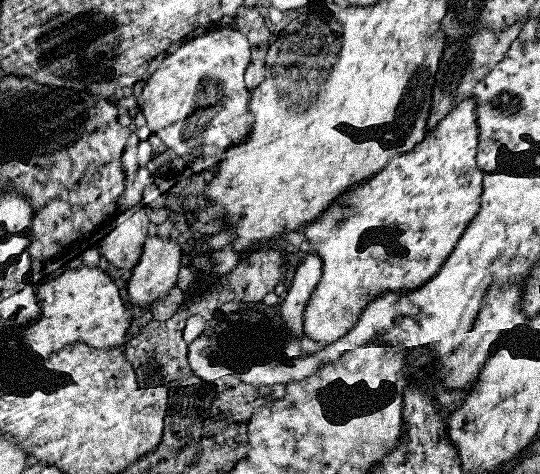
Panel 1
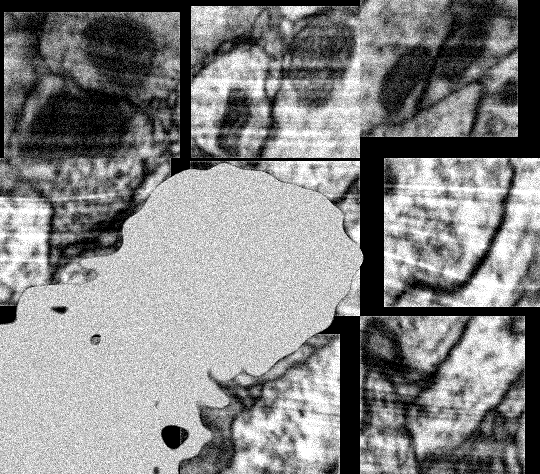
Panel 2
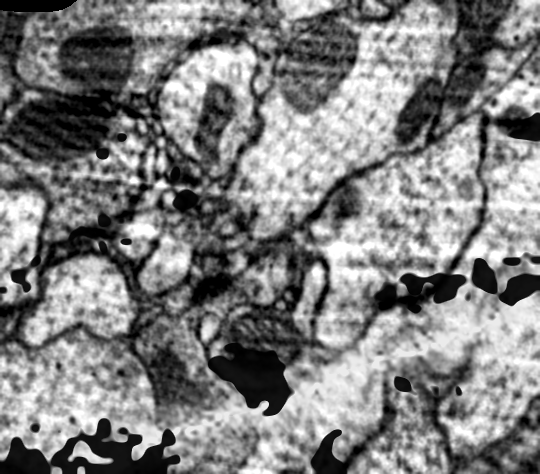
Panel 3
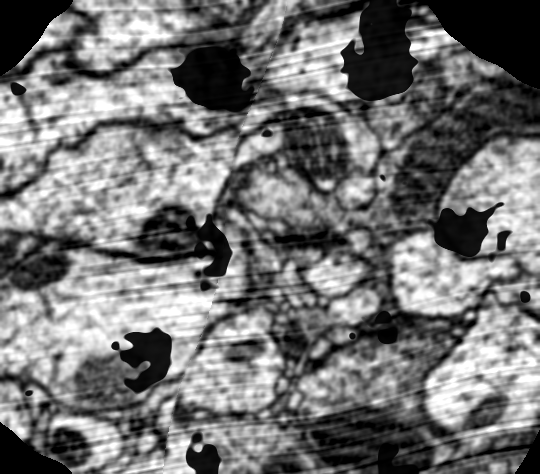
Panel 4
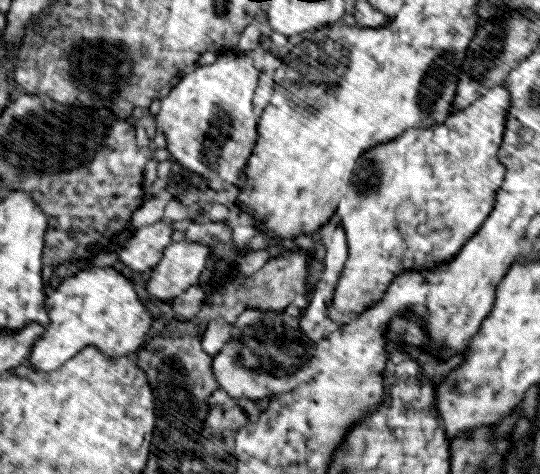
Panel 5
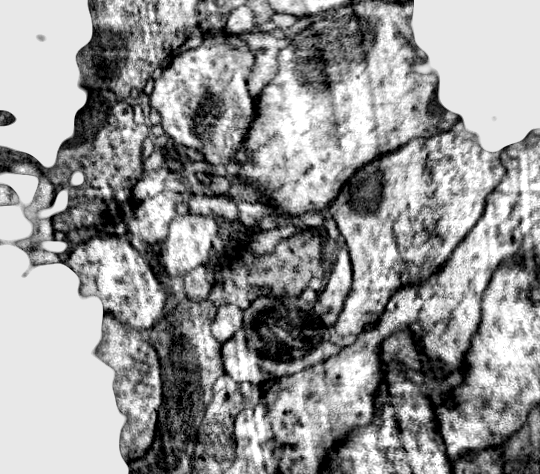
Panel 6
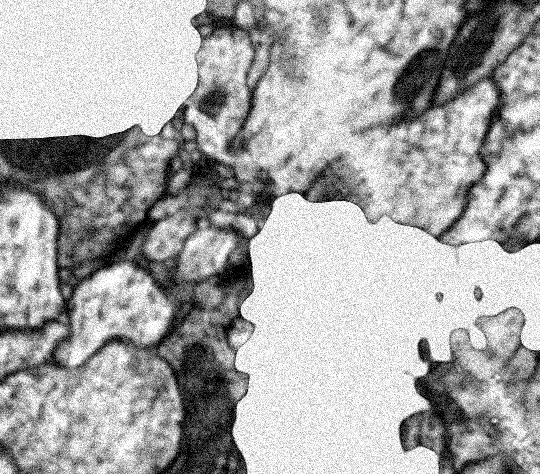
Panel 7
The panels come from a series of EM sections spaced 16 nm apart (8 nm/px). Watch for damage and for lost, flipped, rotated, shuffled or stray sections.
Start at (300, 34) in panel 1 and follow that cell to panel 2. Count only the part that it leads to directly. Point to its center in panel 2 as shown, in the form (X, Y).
(356, 93)

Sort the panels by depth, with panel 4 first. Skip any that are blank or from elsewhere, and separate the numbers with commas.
4, 7, 6, 5, 2, 3, 1

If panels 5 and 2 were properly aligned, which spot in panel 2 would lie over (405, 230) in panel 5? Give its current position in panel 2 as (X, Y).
(418, 238)

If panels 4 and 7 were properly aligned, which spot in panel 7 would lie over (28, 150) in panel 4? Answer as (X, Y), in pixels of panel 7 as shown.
(507, 157)

